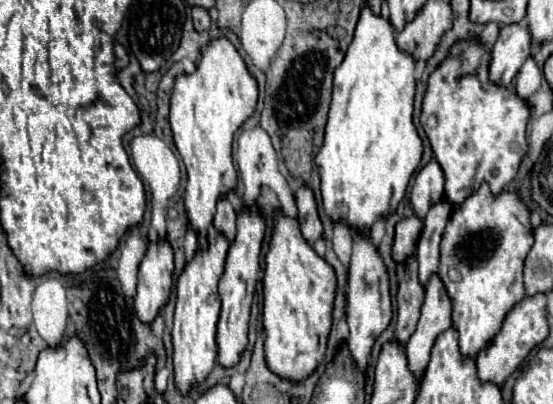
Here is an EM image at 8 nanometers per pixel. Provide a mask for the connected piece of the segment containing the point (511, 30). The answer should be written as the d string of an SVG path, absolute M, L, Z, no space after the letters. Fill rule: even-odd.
M525 22L501 26L499 38L493 46L489 76L493 82L509 86L531 54L531 32Z

